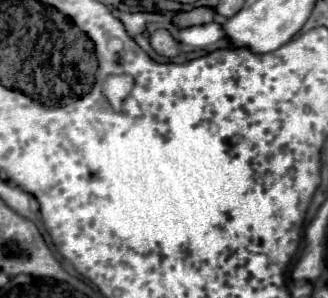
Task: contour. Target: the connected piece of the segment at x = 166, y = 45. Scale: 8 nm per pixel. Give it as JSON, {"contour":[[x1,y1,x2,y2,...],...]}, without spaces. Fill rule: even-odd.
{"contour":[[158,29,150,35,150,45,158,55,164,57,176,57,180,53,180,45,174,41,174,37,166,29]]}

